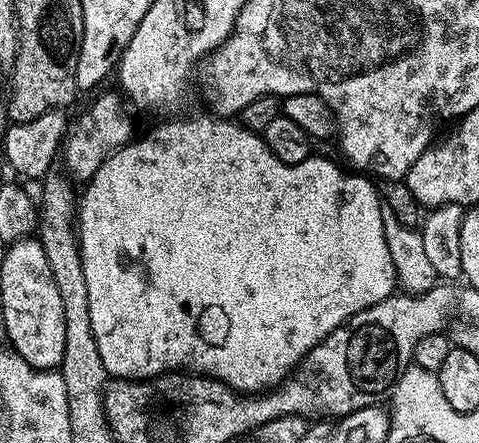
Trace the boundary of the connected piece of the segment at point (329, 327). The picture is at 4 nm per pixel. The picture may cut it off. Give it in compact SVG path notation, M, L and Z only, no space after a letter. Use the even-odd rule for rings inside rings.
M213 114L205 115L198 116L195 120L166 120L163 124L156 125L147 136L140 137L141 135L139 135L137 138L131 139L130 143L125 144L124 147L117 148L102 163L100 170L96 170L93 178L85 181L83 188L86 189L83 192L81 189L80 199L76 204L76 235L78 237L78 253L84 266L84 286L88 286L88 318L92 318L92 334L96 338L96 350L100 350L100 358L104 361L104 370L107 377L116 380L145 380L150 382L155 379L153 376L160 375L165 368L182 368L178 370L185 370L190 374L218 380L222 384L227 384L235 392L261 394L281 384L297 368L298 363L320 341L328 338L328 334L332 334L332 330L339 328L345 320L360 314L360 310L368 310L368 306L395 295L396 281L394 278L394 267L392 266L392 254L388 254L388 246L384 242L384 226L380 218L380 206L383 201L378 197L377 190L374 189L375 181L373 179L367 178L362 174L355 174L353 171L350 171L351 173L345 172L344 169L337 168L333 164L335 162L333 159L323 158L314 154L311 155L309 160L299 164L285 164L280 162L280 158L276 158L276 154L272 154L272 150L268 150L268 146L262 141L259 133L248 130L243 124L235 122L233 119Z

